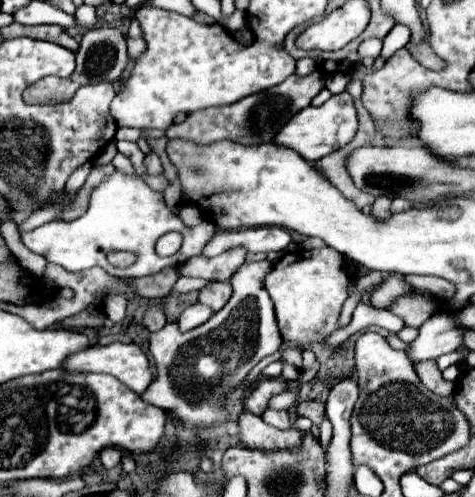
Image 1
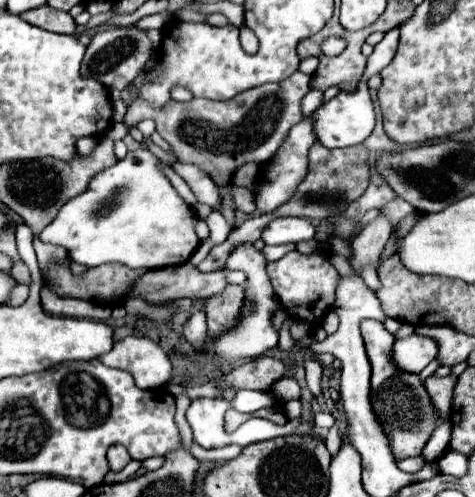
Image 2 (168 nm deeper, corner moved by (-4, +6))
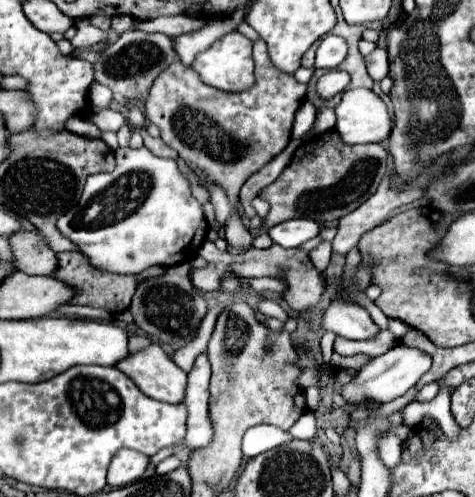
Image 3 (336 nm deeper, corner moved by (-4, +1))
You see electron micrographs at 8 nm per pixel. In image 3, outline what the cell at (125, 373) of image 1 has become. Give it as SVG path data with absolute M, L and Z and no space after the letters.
M156 343L124 357L116 367L150 399L166 403L178 403L184 399L186 373Z

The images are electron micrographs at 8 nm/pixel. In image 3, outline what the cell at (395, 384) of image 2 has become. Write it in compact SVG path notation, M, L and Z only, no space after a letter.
M330 303L322 315L322 329L346 339L372 339L380 331L368 311L364 307L352 307L352 303Z

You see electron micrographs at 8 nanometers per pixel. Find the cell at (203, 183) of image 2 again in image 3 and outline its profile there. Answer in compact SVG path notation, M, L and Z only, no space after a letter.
M216 185L210 187L208 193L210 193L210 203L212 203L212 207L214 207L216 220L224 225L226 219L228 219L228 215L230 215L230 211L232 211L230 203L228 203L224 191L222 191L220 187L216 187Z

